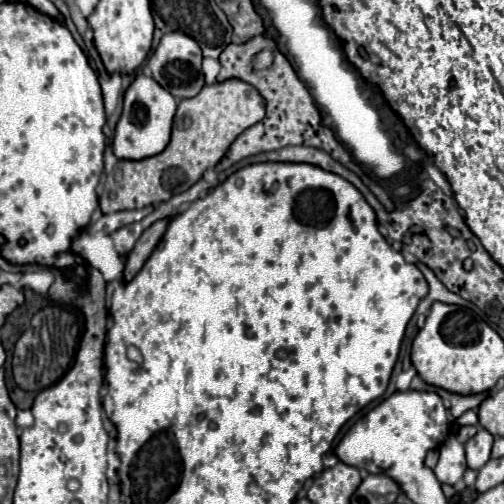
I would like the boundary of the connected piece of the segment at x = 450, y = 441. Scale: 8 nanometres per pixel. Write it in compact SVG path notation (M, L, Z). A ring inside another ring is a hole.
M450 435L440 447L440 459L438 459L438 465L434 467L434 473L440 483L454 485L462 479L466 469L468 467L464 457L464 445L454 435Z

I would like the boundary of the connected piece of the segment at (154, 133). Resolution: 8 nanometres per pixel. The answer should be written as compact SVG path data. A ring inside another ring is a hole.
M138 73L134 83L128 87L124 95L122 117L114 133L114 153L120 159L144 159L162 153L170 141L174 113L176 113L176 99L152 77Z

